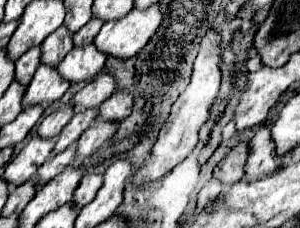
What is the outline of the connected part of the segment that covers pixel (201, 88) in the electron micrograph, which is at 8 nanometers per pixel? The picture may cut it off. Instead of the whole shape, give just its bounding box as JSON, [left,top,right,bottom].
[130,28,222,186]

